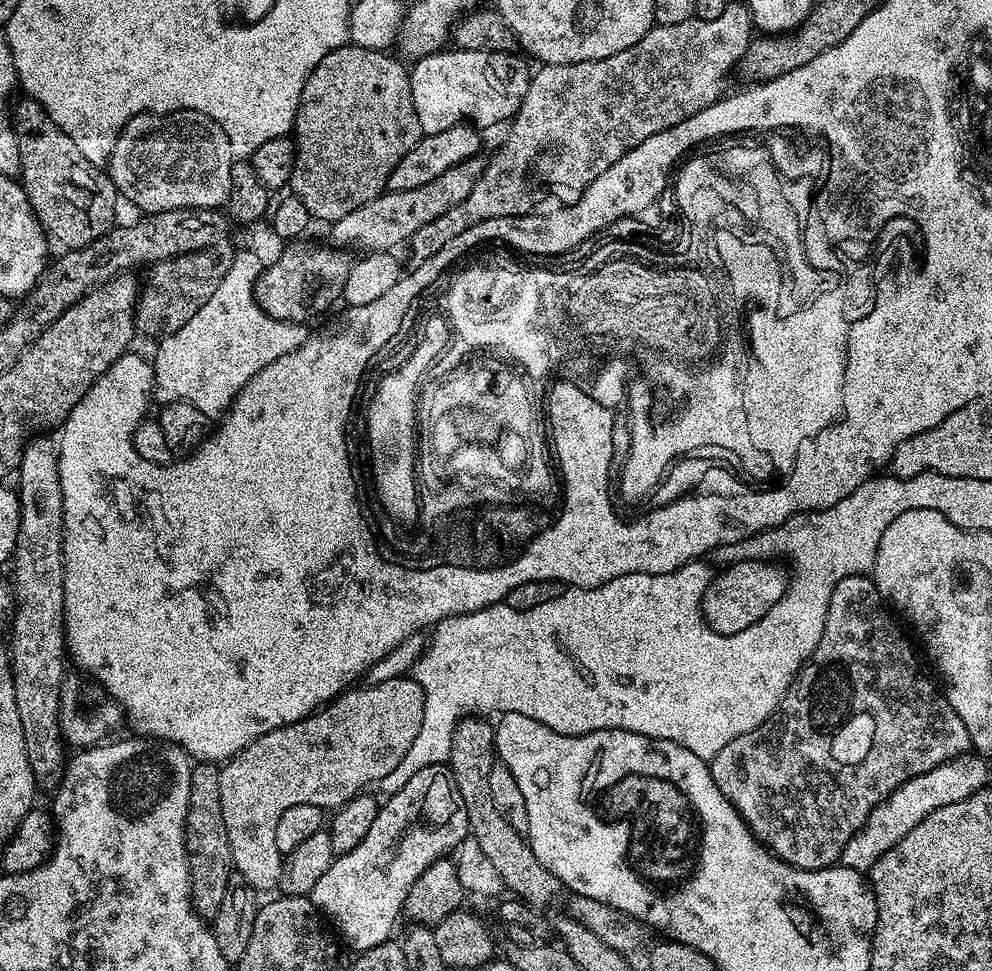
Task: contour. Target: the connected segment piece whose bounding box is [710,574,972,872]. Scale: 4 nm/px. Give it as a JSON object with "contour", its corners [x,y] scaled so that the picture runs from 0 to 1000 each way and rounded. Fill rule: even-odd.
{"contour":[[[878,592],[854,593],[841,604],[841,612],[837,612],[837,624],[833,632],[833,645],[829,649],[829,657],[825,665],[819,671],[819,677],[811,680],[806,687],[805,694],[794,708],[794,714],[788,719],[785,729],[778,735],[777,742],[768,744],[756,756],[748,756],[748,760],[740,760],[736,768],[728,768],[722,779],[717,780],[718,804],[724,809],[724,814],[738,827],[738,831],[745,836],[750,848],[758,856],[759,861],[778,878],[784,886],[791,890],[797,890],[813,898],[824,898],[826,894],[840,893],[850,883],[853,867],[863,859],[873,847],[873,842],[894,822],[906,807],[918,799],[924,799],[930,795],[936,795],[955,783],[963,783],[964,780],[973,778],[980,770],[980,761],[970,748],[970,739],[962,735],[962,731],[952,720],[949,710],[944,709],[927,693],[927,684],[919,673],[913,656],[907,652],[907,647],[895,635],[892,619],[883,607],[883,601]]]}

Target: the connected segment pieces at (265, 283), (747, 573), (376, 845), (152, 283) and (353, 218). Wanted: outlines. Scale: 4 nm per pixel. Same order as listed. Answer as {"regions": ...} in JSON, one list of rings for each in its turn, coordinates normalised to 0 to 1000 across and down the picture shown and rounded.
{"regions":[[[[346,258],[337,260],[335,265],[327,260],[315,260],[311,264],[286,264],[279,272],[271,271],[258,291],[258,309],[276,327],[295,332],[309,331],[315,305],[319,309],[333,308],[335,300],[338,297],[340,300],[353,275],[353,268],[347,265],[350,263]]],[[[749,577],[735,581],[730,590],[723,592],[710,614],[710,639],[721,651],[739,655],[764,641],[792,612],[795,590],[785,585],[778,577]]],[[[439,787],[438,789],[429,789],[425,793],[421,793],[421,797],[417,797],[417,801],[413,801],[413,805],[409,805],[409,809],[405,809],[396,818],[390,821],[382,829],[382,836],[380,842],[377,844],[376,851],[369,858],[369,863],[358,871],[355,877],[344,877],[336,885],[334,892],[329,896],[329,900],[325,900],[325,904],[321,904],[321,908],[316,912],[313,926],[319,933],[320,939],[326,941],[333,949],[335,946],[334,955],[341,961],[342,967],[348,973],[352,972],[356,976],[356,981],[362,982],[373,978],[377,974],[381,974],[385,970],[389,970],[395,963],[395,955],[399,952],[399,946],[405,943],[407,939],[407,930],[413,921],[413,912],[417,912],[417,908],[421,908],[421,904],[425,900],[425,896],[429,896],[429,892],[436,890],[439,886],[445,885],[449,881],[448,877],[452,873],[452,816],[454,820],[454,795],[449,788]]],[[[222,246],[218,251],[208,253],[208,257],[193,260],[186,264],[177,264],[173,268],[162,268],[160,272],[152,273],[149,289],[140,298],[135,329],[137,342],[146,342],[149,346],[164,348],[175,344],[175,340],[183,340],[196,323],[220,299],[220,290],[228,286],[228,278],[236,270],[239,256],[229,251],[229,246]]],[[[483,164],[471,165],[446,179],[429,192],[421,192],[421,196],[405,196],[397,198],[388,196],[381,204],[369,208],[369,212],[361,212],[361,216],[353,216],[349,225],[334,228],[335,247],[345,257],[364,255],[367,262],[374,260],[395,260],[403,250],[414,248],[415,242],[429,229],[438,229],[438,225],[446,225],[454,212],[462,212],[466,204],[474,200],[486,176]]]]}

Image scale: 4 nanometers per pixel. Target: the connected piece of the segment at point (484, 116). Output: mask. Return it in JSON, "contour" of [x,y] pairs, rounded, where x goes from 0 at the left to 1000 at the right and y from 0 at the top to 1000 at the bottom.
{"contour":[[[512,51],[452,53],[424,58],[413,70],[413,93],[417,97],[417,113],[421,116],[424,137],[428,140],[442,138],[467,127],[491,134],[495,128],[515,125],[526,109],[526,101],[530,101],[534,70]]]}

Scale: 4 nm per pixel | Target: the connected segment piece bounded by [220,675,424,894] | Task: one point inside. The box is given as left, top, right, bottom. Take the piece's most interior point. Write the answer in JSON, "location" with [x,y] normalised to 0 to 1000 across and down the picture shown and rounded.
{"location":[329,782]}

